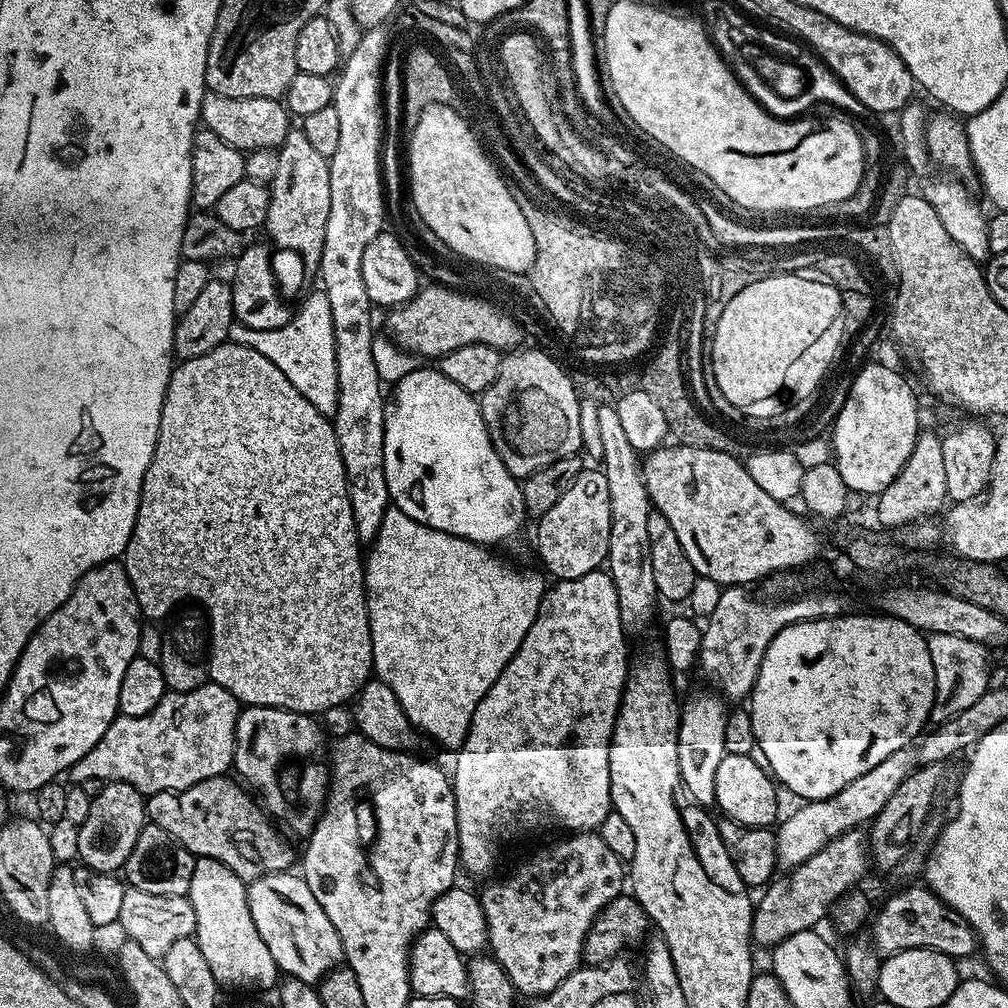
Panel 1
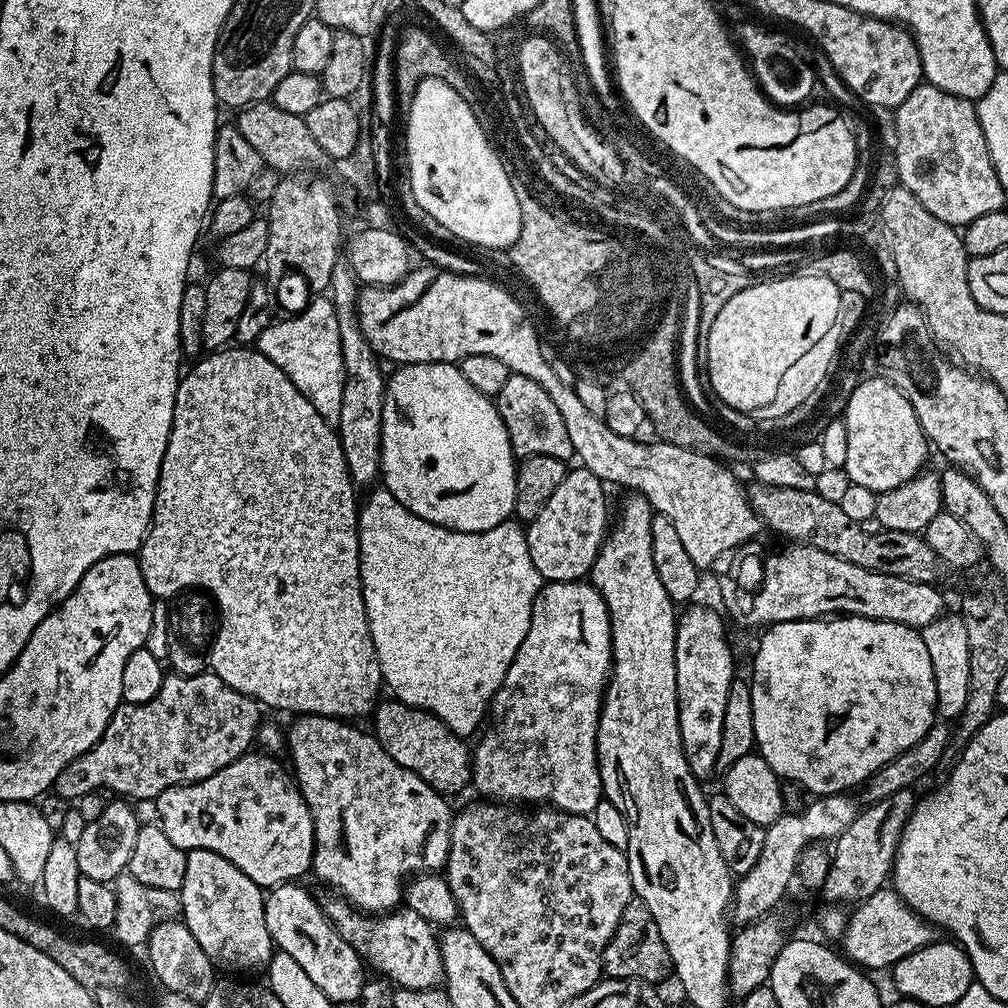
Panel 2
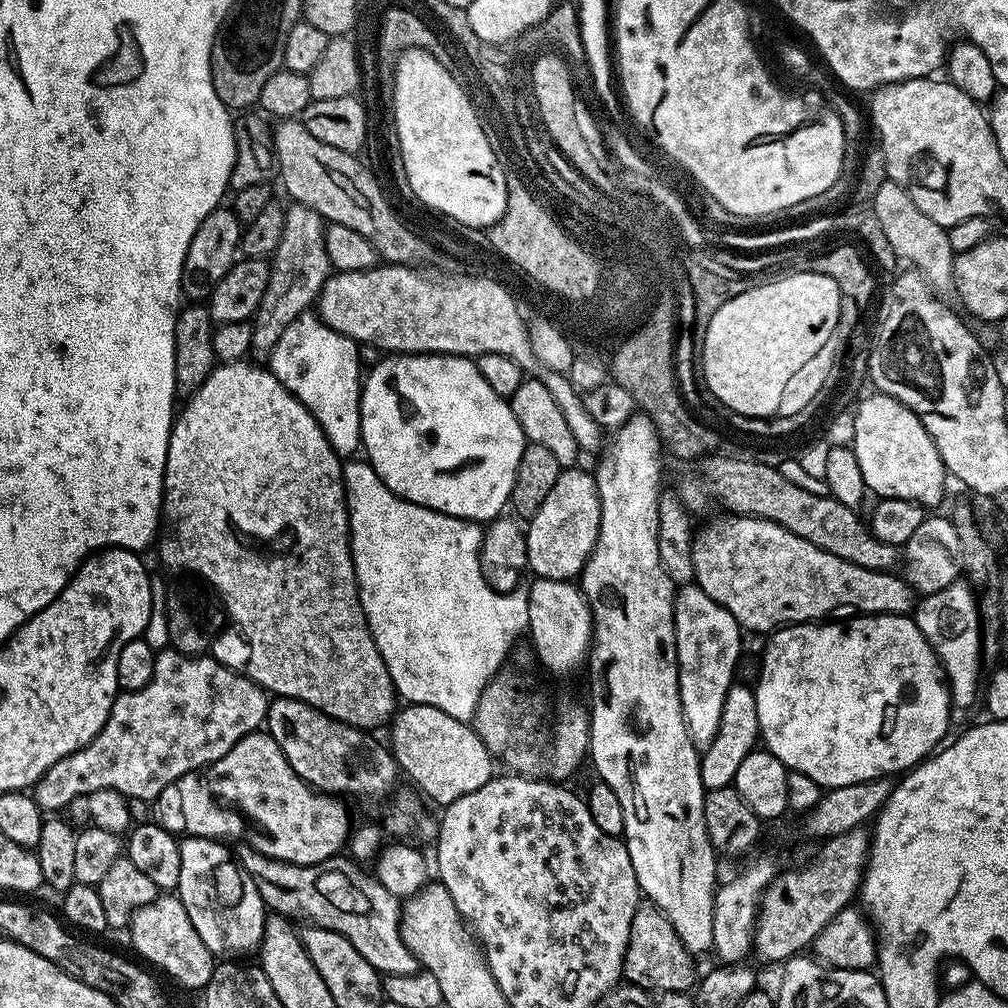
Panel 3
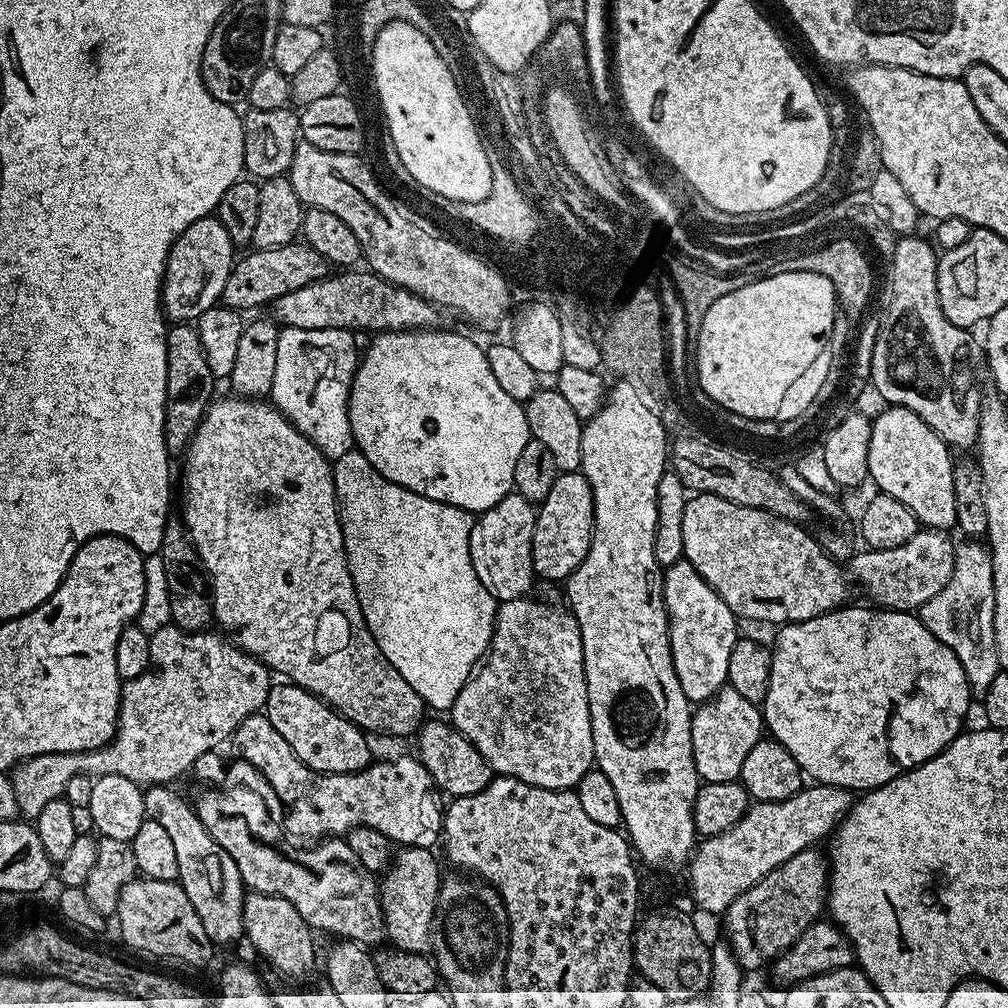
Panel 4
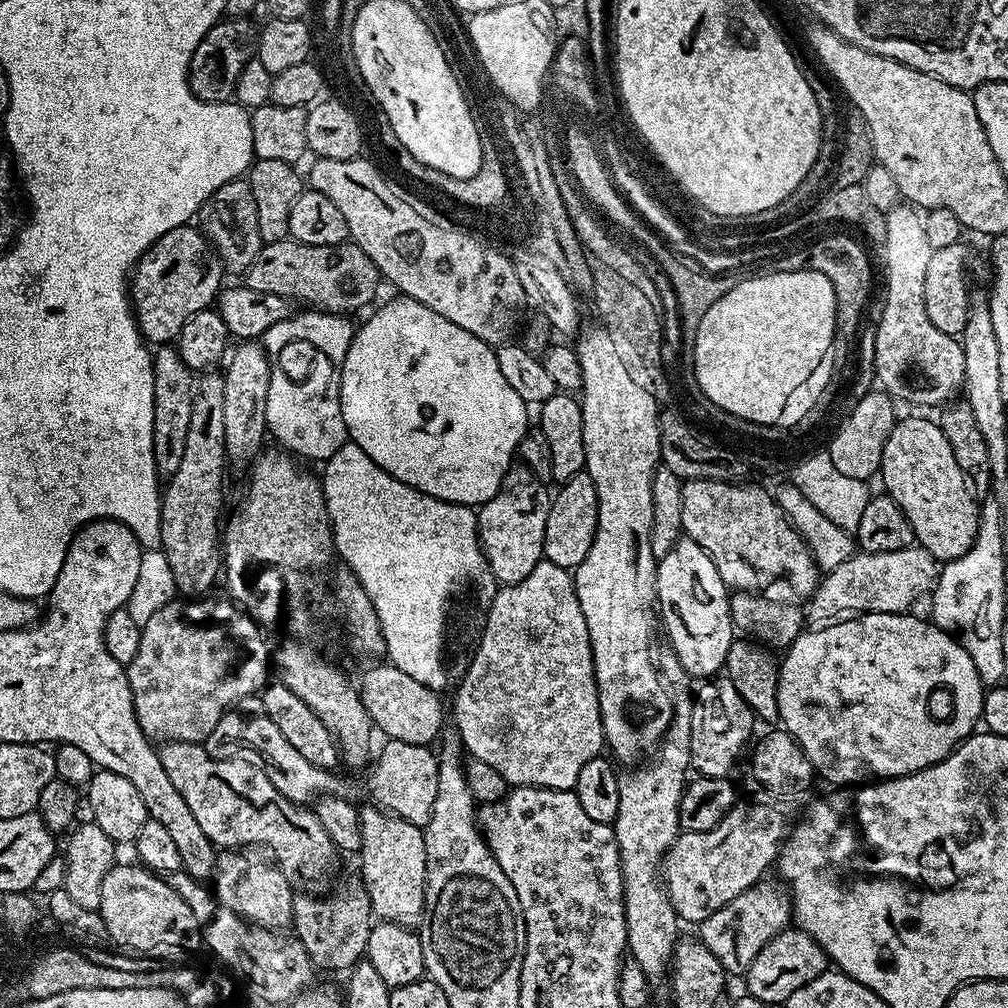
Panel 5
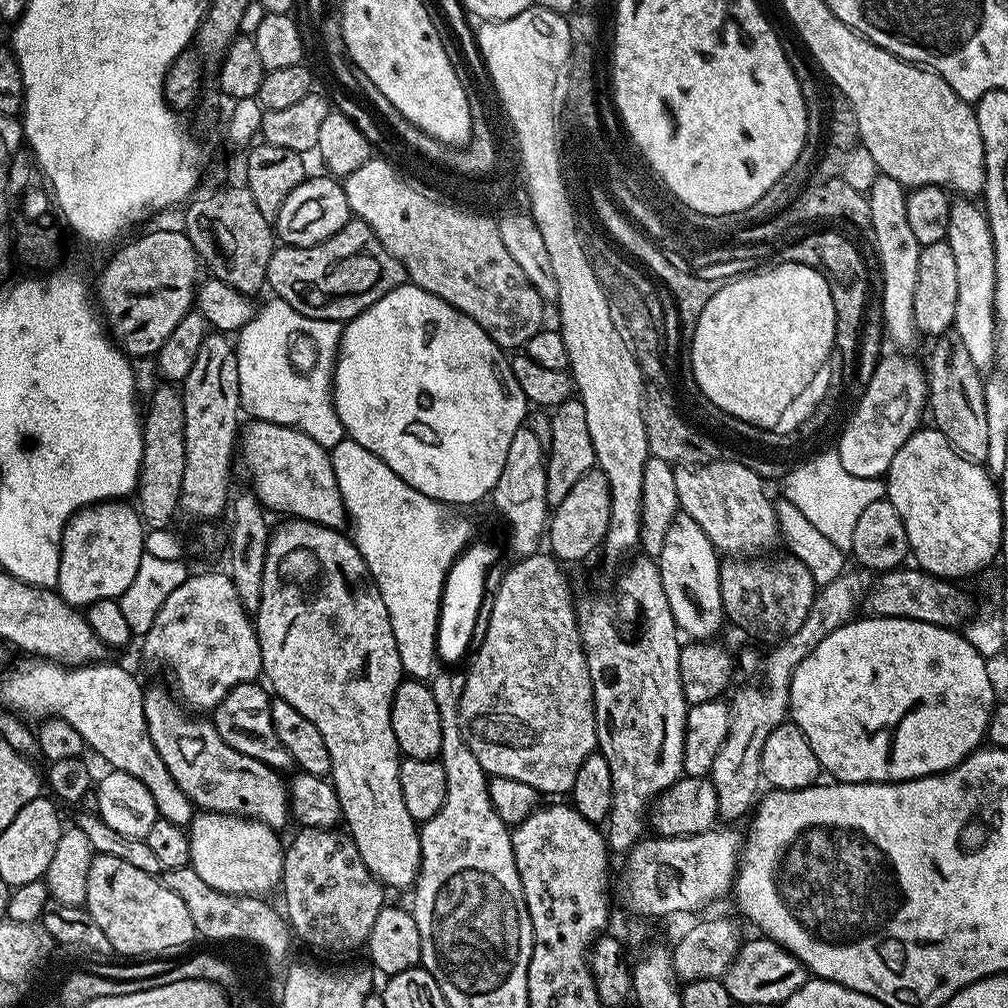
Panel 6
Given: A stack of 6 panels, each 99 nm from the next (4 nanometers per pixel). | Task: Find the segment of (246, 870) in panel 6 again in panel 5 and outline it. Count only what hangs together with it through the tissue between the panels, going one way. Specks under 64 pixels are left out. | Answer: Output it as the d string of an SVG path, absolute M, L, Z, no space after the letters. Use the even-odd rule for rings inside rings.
M228 850L217 859L214 873L214 895L224 907L238 914L249 924L260 928L284 930L292 923L292 890L289 877L280 871L275 863L259 864L256 860L247 860L244 854Z

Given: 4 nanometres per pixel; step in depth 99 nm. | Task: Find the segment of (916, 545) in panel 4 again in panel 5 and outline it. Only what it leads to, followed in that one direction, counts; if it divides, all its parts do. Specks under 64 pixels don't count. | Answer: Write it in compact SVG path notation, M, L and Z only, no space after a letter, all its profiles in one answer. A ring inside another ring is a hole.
M913 546L902 550L890 550L886 554L857 551L855 555L846 558L840 566L829 572L824 572L822 579L812 595L807 597L806 624L809 629L838 626L838 622L852 620L856 616L865 616L871 612L891 612L904 614L920 595L931 593L938 575L938 562L926 549Z

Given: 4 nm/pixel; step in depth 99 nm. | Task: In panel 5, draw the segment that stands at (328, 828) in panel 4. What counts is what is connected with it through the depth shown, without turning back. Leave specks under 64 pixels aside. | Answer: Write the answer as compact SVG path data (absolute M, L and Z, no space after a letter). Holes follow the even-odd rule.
M259 695L247 696L237 702L214 726L214 730L208 735L206 741L208 752L217 758L225 755L224 748L228 748L227 755L241 760L258 762L259 767L265 769L271 776L274 786L290 802L301 806L308 806L322 796L347 797L348 788L335 775L335 771L327 768L316 768L286 738L282 730L274 726L274 718L266 714L266 706ZM385 739L384 749L367 769L368 788L372 791L371 803L385 812L423 828L430 822L434 798L438 798L438 756L427 744L411 744Z

